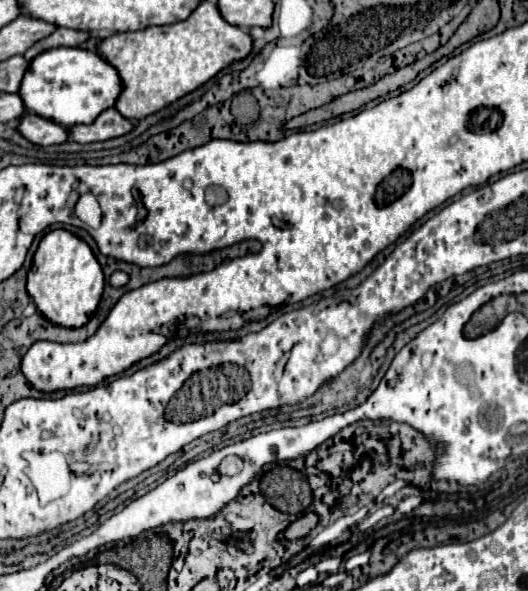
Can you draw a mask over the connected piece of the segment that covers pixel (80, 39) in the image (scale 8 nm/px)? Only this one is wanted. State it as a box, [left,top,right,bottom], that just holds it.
[23,28,91,60]

